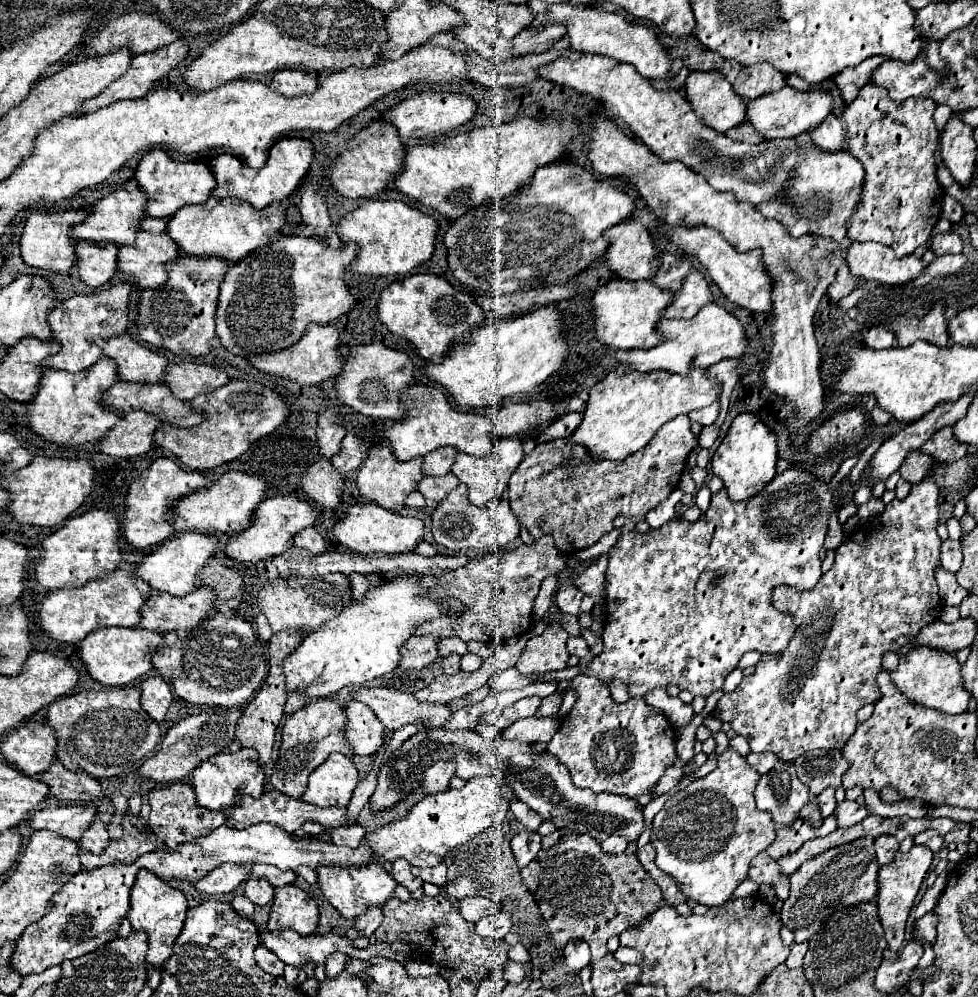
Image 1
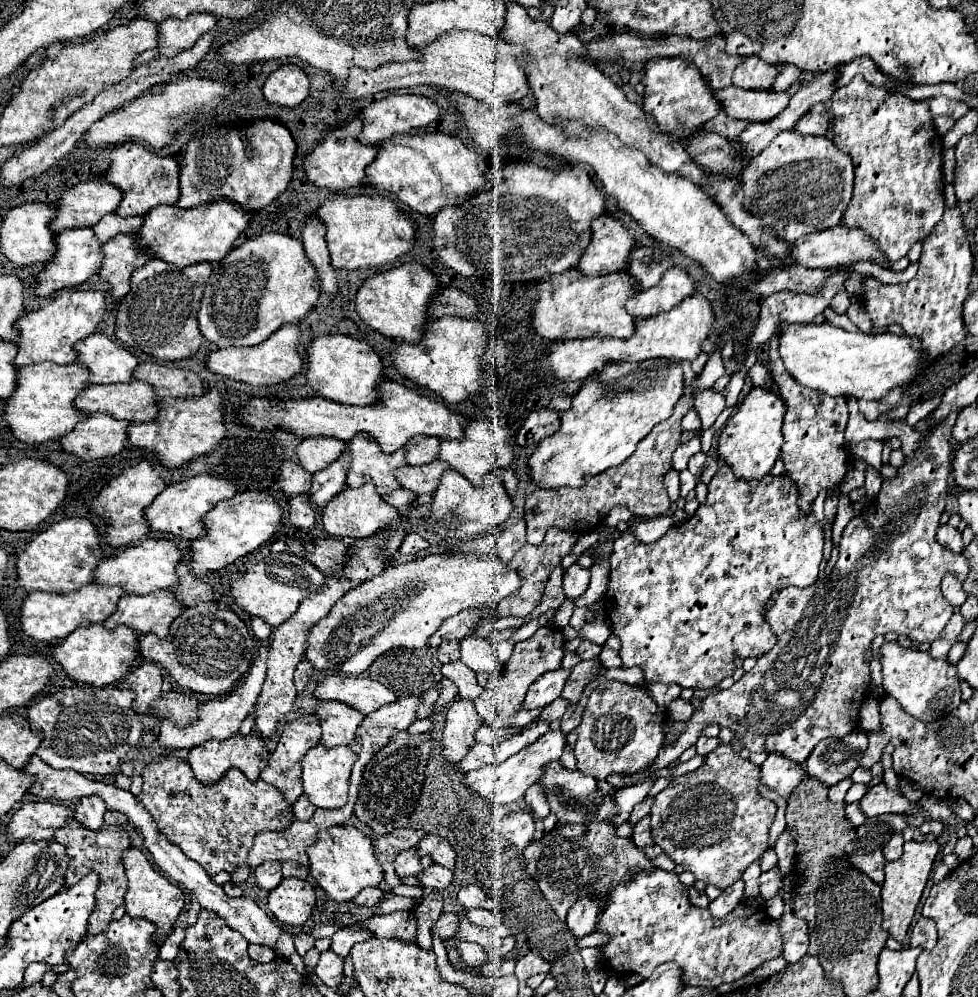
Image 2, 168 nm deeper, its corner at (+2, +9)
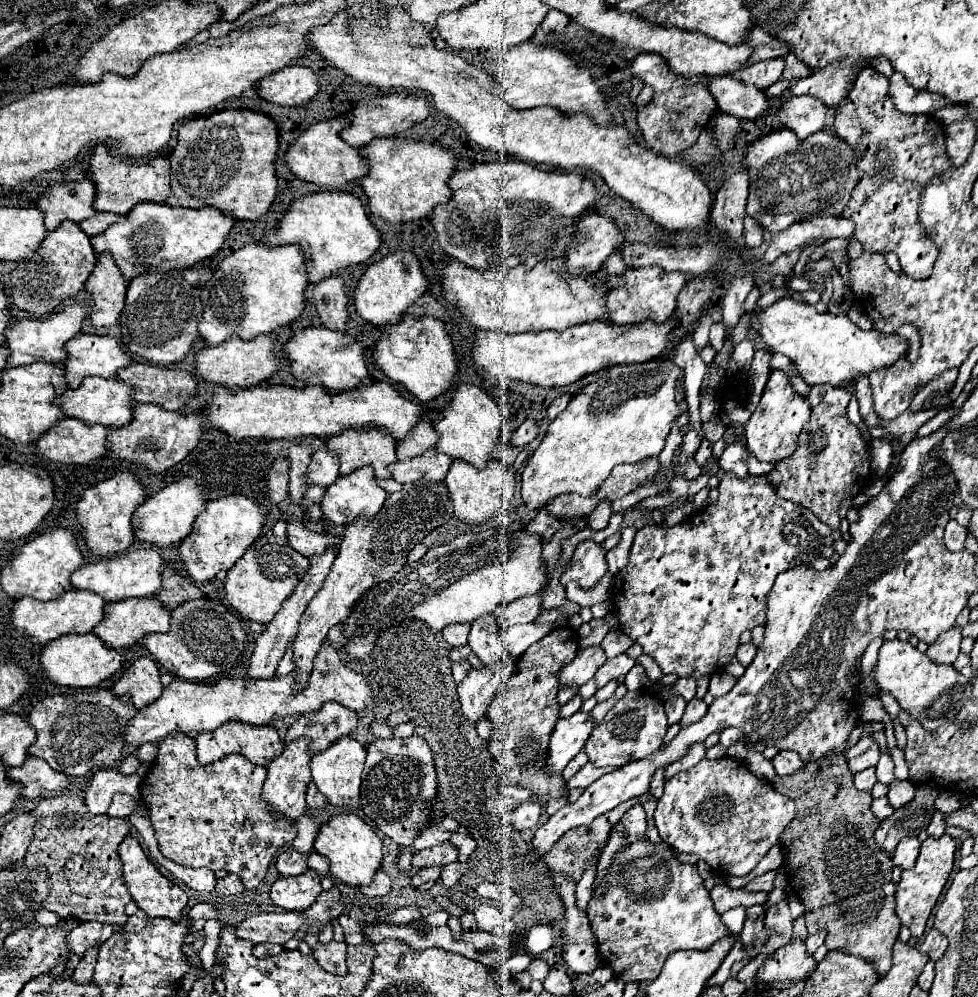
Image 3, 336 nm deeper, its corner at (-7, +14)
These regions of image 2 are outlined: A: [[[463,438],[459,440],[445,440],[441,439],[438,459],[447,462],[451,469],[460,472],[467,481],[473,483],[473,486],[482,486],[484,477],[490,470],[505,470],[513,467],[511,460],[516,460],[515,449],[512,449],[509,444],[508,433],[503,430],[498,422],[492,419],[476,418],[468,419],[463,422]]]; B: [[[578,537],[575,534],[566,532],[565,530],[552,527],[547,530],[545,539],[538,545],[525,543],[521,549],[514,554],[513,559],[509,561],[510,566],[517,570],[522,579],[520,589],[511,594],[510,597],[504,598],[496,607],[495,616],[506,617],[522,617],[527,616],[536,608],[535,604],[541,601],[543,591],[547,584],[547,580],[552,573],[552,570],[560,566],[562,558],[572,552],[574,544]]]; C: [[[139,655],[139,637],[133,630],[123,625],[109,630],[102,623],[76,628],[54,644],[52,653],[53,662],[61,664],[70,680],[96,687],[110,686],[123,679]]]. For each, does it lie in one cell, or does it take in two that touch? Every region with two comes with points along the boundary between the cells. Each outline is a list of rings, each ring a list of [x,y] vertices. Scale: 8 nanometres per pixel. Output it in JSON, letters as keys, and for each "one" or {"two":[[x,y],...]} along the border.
{"A":"one","B":"one","C":"one"}

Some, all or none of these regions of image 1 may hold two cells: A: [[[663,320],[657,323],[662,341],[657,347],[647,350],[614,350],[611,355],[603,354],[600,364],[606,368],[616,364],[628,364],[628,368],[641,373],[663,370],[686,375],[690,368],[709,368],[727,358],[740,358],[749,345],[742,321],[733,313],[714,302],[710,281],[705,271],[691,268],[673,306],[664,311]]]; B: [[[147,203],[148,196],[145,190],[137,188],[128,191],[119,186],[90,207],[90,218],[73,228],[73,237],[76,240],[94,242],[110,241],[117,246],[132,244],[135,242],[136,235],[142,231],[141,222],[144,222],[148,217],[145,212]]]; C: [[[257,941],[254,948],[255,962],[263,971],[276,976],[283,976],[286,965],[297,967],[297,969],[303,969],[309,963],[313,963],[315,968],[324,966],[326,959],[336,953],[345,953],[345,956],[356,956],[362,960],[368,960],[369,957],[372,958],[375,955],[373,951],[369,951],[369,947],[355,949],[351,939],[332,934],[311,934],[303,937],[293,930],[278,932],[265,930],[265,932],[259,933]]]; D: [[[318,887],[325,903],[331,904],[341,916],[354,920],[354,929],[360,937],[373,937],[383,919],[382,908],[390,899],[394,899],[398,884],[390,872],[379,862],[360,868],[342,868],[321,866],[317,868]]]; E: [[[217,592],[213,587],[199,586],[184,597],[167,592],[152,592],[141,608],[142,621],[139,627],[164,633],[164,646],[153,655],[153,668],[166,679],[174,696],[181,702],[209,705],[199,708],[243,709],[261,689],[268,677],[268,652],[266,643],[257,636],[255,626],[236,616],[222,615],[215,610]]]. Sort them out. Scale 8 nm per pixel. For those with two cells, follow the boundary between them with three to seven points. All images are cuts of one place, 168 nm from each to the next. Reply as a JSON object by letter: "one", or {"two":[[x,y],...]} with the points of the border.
{"A":{"two":[[714,302],[703,306],[690,318],[663,318]]},"B":"one","C":{"two":[[257,942],[264,944],[272,950],[286,964]]},"D":{"two":[[381,908],[370,906],[354,920]]},"E":{"two":[[215,612],[187,637],[179,636],[172,630],[164,633]]}}

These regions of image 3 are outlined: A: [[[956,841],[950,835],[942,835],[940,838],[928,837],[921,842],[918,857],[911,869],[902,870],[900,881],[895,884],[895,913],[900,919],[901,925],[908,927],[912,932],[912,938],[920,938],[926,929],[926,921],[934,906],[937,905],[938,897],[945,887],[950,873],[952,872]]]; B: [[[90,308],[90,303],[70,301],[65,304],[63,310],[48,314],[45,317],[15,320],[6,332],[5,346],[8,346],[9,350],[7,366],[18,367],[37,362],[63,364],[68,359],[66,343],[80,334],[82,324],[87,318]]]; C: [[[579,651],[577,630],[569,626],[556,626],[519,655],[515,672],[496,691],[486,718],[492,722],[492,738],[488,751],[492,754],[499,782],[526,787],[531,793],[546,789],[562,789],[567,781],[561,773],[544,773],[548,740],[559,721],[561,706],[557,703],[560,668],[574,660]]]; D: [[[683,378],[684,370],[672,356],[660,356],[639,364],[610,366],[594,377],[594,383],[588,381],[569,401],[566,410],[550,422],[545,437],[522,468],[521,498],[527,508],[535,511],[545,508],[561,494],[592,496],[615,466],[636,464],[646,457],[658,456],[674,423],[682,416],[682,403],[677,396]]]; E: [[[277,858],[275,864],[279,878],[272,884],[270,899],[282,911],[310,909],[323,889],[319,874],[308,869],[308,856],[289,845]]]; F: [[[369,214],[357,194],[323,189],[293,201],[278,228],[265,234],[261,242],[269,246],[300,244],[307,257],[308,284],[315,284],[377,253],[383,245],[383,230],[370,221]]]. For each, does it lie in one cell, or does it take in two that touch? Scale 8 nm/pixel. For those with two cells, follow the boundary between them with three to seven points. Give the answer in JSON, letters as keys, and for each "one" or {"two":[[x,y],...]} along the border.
{"A":"one","B":"one","C":"one","D":"one","E":{"two":[[307,868],[304,872],[293,876],[279,877]]},"F":"one"}

